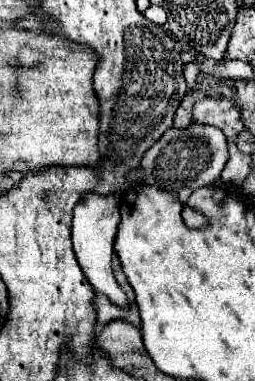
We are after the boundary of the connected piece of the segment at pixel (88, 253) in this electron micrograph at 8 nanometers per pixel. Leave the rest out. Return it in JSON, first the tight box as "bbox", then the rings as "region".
{"bbox":[73,195,129,309],"region":[[[89,195],[81,197],[73,211],[73,249],[75,257],[87,277],[87,281],[93,285],[93,289],[101,295],[105,295],[113,305],[129,309],[129,301],[121,285],[113,277],[111,259],[113,259],[113,243],[117,235],[117,225],[121,221],[119,215],[119,199],[117,197],[103,197],[103,195]]]}

